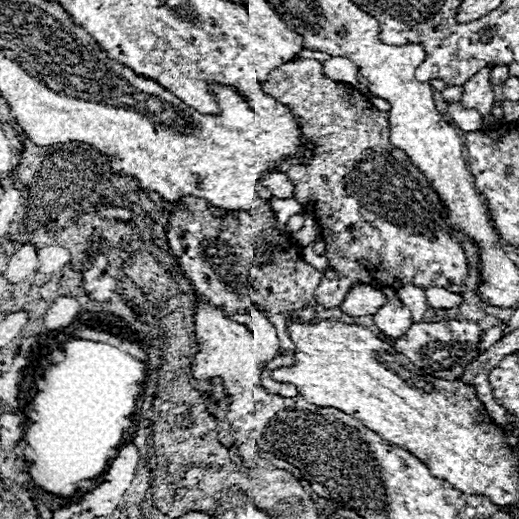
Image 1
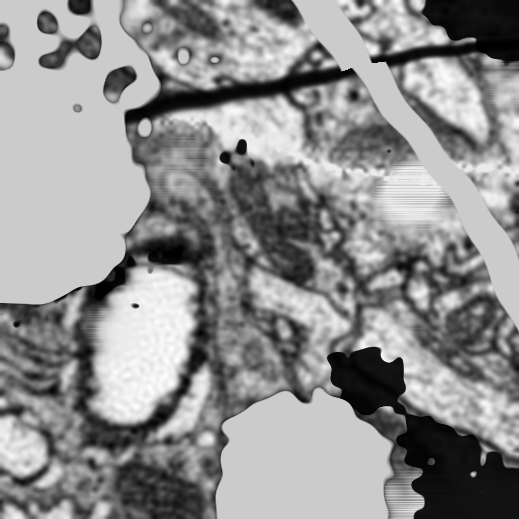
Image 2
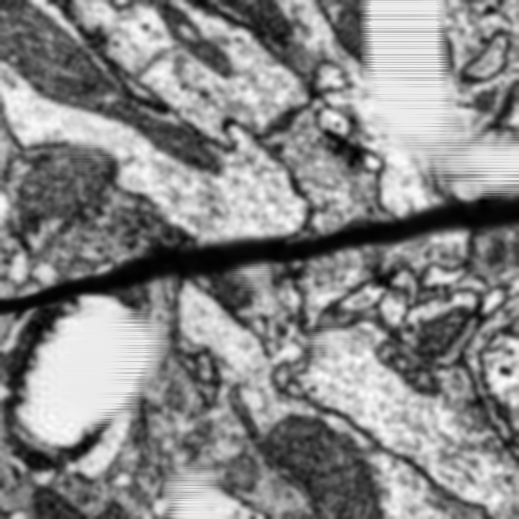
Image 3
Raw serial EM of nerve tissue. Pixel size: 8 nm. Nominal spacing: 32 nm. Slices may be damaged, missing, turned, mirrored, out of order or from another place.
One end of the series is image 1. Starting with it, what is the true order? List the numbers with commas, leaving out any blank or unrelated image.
1, 3, 2

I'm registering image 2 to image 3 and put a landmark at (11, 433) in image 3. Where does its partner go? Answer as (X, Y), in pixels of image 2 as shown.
(83, 428)

